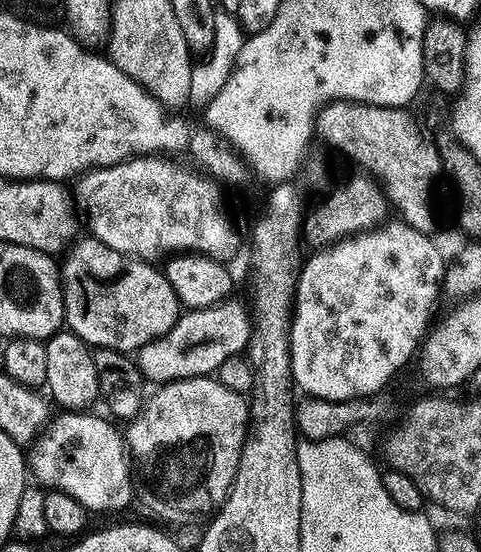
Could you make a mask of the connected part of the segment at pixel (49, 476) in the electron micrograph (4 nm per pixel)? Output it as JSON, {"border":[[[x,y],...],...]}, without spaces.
{"border":[[[90,411],[59,414],[33,446],[34,454],[29,454],[33,480],[47,490],[59,489],[72,495],[91,514],[118,513],[128,508],[134,497],[134,481],[130,478],[132,457],[119,426],[105,416],[93,417]]]}

